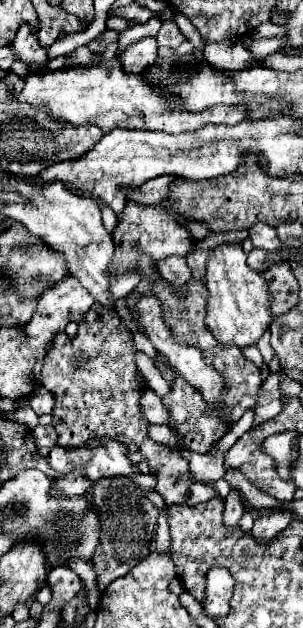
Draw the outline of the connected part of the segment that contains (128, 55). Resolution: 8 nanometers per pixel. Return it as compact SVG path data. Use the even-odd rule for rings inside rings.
M144 37L138 43L130 45L126 51L118 51L118 59L122 61L126 71L144 73L158 59L158 44L155 37Z

